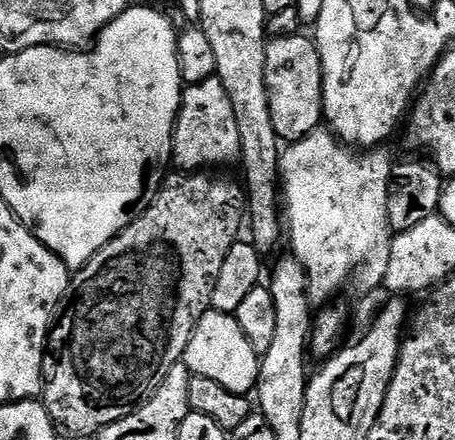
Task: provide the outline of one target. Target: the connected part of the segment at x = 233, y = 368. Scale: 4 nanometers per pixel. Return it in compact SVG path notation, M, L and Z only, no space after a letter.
M209 310L197 322L182 363L193 376L210 378L218 382L218 386L226 386L226 390L248 394L255 389L260 376L260 361L261 357L256 355L254 346L250 346L246 334L242 334L242 326L238 326L235 315Z

